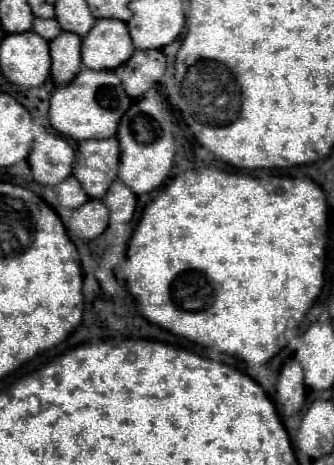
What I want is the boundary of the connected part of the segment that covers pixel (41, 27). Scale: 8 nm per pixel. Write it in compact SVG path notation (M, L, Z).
M36 17L36 19L34 19L34 25L32 25L32 31L38 33L38 35L42 35L46 41L50 41L50 39L54 39L62 29L58 27L58 21L56 21L54 17L50 17L50 19Z

